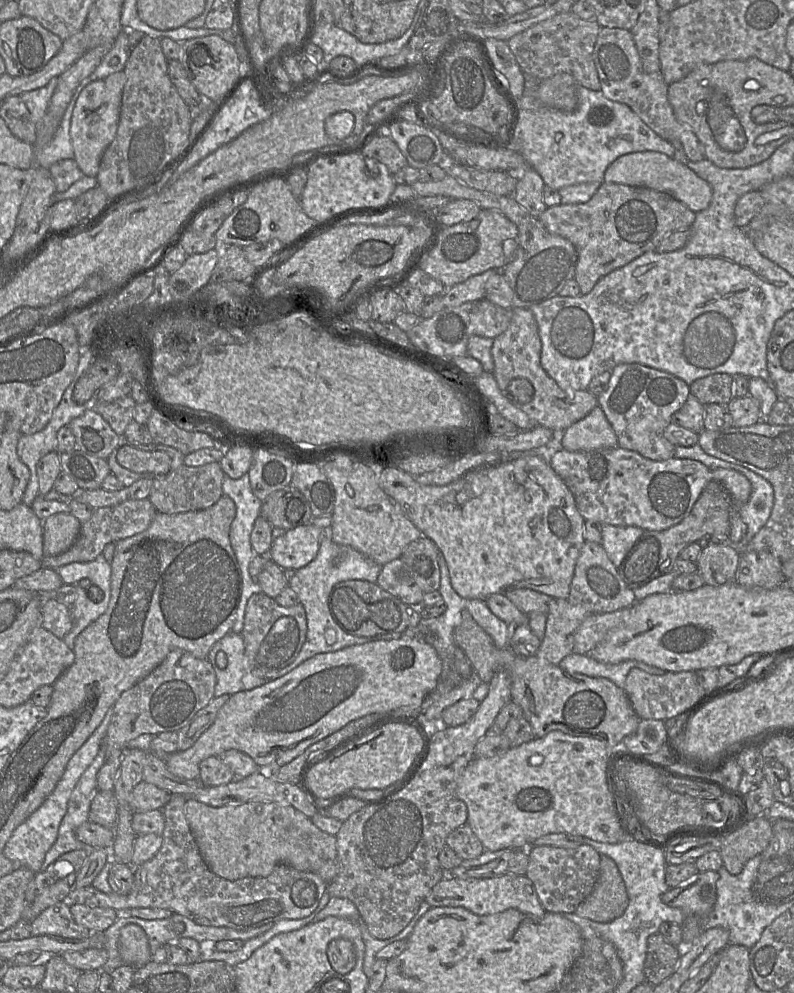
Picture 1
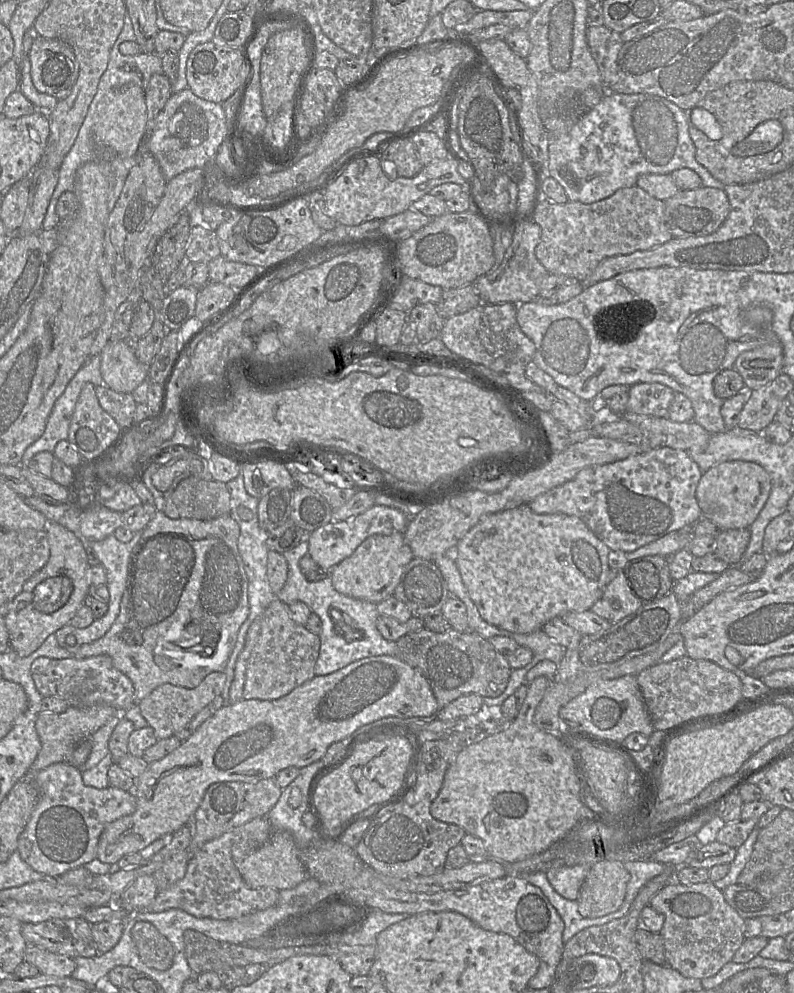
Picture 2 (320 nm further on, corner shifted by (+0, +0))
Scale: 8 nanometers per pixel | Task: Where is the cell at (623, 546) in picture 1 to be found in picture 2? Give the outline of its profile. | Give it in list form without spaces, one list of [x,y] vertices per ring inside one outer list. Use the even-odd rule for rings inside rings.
[[[685,526],[680,530],[670,532],[656,541],[642,546],[632,552],[625,552],[628,561],[644,556],[662,555],[672,556],[676,552],[687,548],[693,537],[693,526]]]

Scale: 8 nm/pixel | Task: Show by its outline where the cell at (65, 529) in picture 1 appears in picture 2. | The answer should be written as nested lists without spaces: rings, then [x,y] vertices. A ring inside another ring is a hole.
[[[47,520],[44,530],[48,535],[50,547],[49,560],[42,569],[37,571],[24,583],[22,591],[14,598],[7,614],[4,616],[11,649],[20,657],[27,657],[32,654],[43,644],[49,635],[69,624],[79,608],[84,605],[85,598],[89,594],[90,584],[87,580],[88,568],[100,564],[91,554],[89,554],[88,563],[88,543],[64,526]]]

